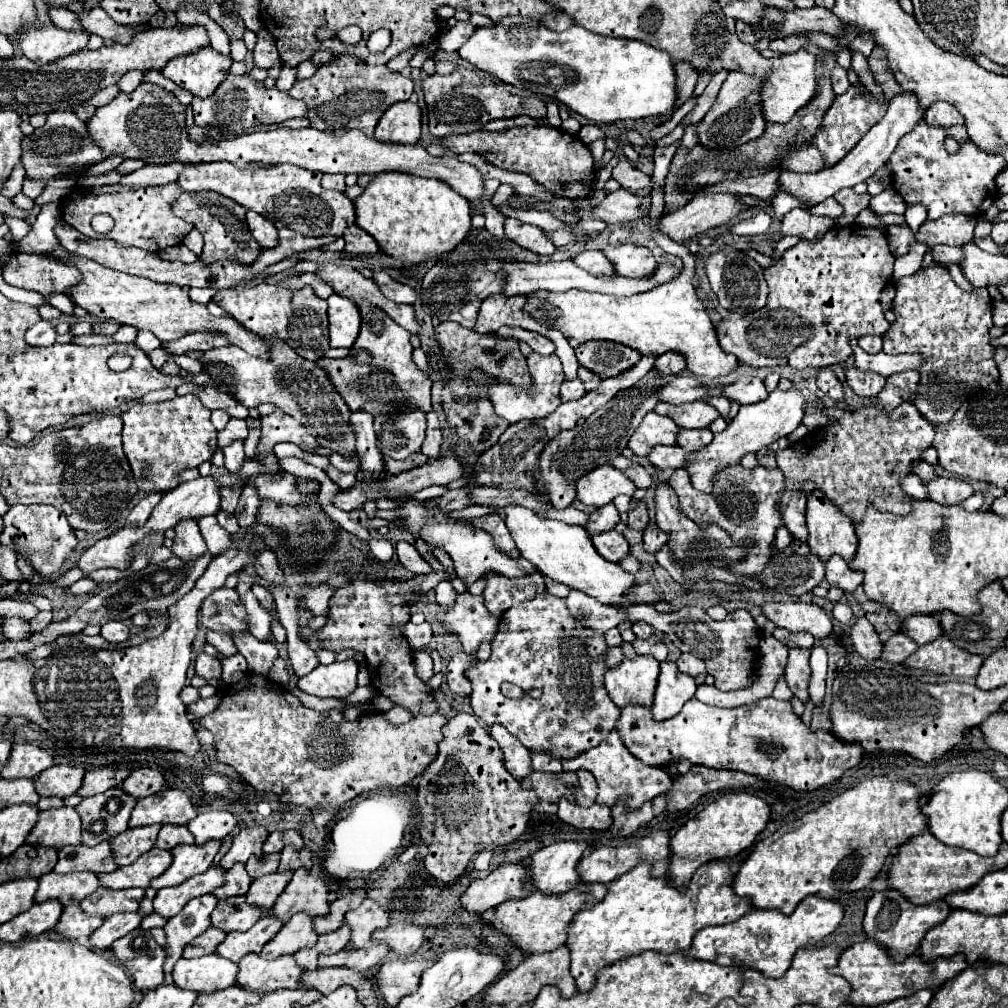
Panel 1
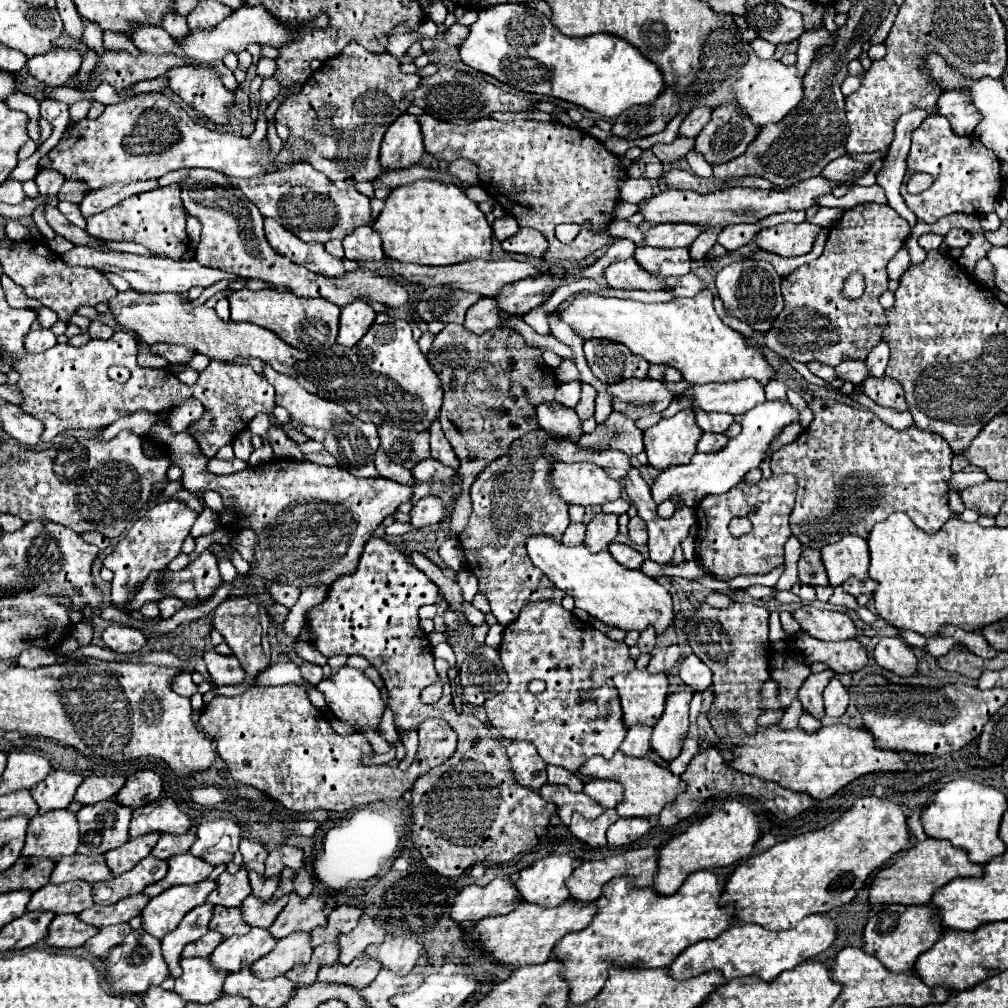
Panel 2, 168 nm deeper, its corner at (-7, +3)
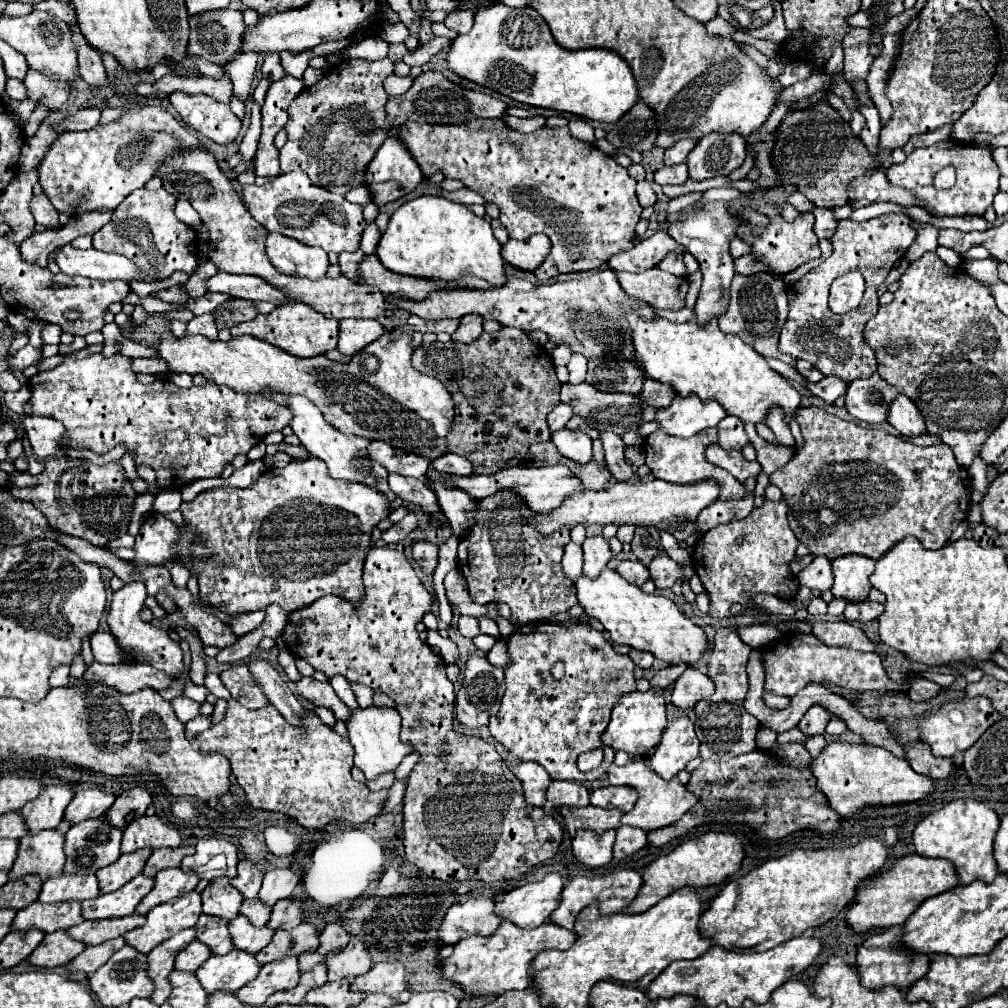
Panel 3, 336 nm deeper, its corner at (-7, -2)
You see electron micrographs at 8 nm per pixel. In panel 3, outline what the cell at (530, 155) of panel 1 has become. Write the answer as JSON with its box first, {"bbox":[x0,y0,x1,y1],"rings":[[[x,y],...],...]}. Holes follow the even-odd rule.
{"bbox":[398,119,642,283],"rings":[[[472,119],[466,125],[428,125],[408,121],[400,127],[398,135],[414,155],[424,177],[442,171],[448,179],[460,179],[488,203],[498,205],[500,221],[512,239],[528,239],[534,233],[550,237],[552,251],[534,271],[542,283],[560,273],[598,269],[606,265],[612,255],[628,251],[634,245],[634,227],[640,221],[642,211],[634,193],[636,179],[632,179],[628,169],[618,165],[610,155],[598,151],[596,145],[572,137],[568,127],[540,127],[536,133],[526,135],[522,131],[512,131],[502,119]]]}

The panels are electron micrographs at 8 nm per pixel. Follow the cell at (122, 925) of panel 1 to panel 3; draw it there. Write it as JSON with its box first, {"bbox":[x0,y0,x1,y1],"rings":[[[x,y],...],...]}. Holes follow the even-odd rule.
{"bbox":[68,937,126,973],"rings":[[[116,937],[116,939],[108,939],[100,945],[92,945],[86,947],[76,959],[72,959],[72,963],[68,965],[70,971],[84,971],[84,973],[92,973],[98,967],[102,967],[118,949],[122,949],[126,945],[124,937]]]}

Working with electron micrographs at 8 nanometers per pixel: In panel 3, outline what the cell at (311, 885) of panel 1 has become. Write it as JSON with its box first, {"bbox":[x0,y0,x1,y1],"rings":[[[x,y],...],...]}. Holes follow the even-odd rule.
{"bbox":[256,923,318,965],"rings":[[[300,923],[294,929],[278,929],[274,939],[256,953],[258,963],[266,965],[270,961],[282,959],[286,955],[300,955],[302,951],[314,951],[318,947],[318,929],[310,923]]]}

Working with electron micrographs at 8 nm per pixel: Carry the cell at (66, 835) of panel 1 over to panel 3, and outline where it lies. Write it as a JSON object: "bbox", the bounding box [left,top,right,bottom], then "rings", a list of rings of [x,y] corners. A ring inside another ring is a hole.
{"bbox":[10,829,64,879],"rings":[[[58,829],[40,831],[20,839],[16,863],[10,871],[10,879],[18,879],[28,873],[36,873],[44,879],[60,875],[64,871],[64,833]]]}

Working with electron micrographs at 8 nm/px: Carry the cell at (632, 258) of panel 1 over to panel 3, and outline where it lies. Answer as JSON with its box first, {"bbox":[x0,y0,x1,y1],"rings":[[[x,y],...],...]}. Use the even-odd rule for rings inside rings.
{"bbox":[656,253,688,277],"rings":[[[668,253],[666,259],[662,259],[660,265],[656,265],[656,267],[662,269],[662,271],[668,271],[672,275],[680,275],[680,277],[688,275],[688,271],[684,267],[684,261],[682,261],[682,255],[678,255],[678,253]]]}

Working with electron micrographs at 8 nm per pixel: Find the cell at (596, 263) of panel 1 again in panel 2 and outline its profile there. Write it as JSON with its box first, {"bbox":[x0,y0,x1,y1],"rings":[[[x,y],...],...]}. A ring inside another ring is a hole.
{"bbox":[604,258,666,290],"rings":[[[634,258],[626,262],[614,262],[604,270],[604,276],[610,288],[624,288],[624,290],[664,290],[666,278],[658,278],[648,274]]]}

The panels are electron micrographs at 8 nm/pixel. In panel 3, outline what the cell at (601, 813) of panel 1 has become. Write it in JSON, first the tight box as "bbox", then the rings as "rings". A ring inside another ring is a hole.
{"bbox":[572,831,616,869],"rings":[[[576,831],[572,839],[574,857],[592,869],[606,865],[612,859],[614,833],[616,831],[604,831],[604,835],[596,835],[596,831]]]}

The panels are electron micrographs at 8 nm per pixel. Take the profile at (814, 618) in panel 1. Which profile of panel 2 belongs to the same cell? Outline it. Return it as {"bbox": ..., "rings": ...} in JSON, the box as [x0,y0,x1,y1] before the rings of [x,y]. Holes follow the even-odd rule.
{"bbox":[792,604,856,642],"rings":[[[804,604],[792,614],[804,632],[808,632],[812,638],[826,640],[826,642],[838,642],[838,640],[850,640],[856,638],[856,626],[844,612],[832,612],[832,610],[820,610],[810,604]]]}

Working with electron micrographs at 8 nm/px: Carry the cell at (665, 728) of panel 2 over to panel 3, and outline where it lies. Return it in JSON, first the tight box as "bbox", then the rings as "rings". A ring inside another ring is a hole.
{"bbox":[650,715,700,779],"rings":[[[680,715],[662,731],[660,745],[654,747],[650,765],[662,779],[672,779],[690,759],[698,757],[698,747],[700,741],[696,737],[692,719]]]}

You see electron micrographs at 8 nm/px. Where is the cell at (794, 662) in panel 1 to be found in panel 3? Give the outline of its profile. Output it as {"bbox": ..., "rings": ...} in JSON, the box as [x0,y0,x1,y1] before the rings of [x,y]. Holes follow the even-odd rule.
{"bbox":[798,705,830,735],"rings":[[[812,705],[800,719],[798,727],[804,735],[816,735],[816,733],[824,733],[828,721],[830,721],[830,713],[822,705]]]}

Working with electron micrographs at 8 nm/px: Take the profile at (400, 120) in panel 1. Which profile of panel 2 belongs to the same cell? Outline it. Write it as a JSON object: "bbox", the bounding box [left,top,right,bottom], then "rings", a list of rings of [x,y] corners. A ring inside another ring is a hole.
{"bbox":[380,114,424,170],"rings":[[[402,114],[386,130],[380,148],[380,166],[384,170],[408,170],[420,162],[424,154],[422,132],[416,116]]]}

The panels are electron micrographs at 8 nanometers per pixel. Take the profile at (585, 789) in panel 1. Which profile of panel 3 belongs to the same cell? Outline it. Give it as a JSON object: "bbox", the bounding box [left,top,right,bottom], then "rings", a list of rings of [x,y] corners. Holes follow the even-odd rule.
{"bbox":[590,787,638,811],"rings":[[[600,787],[600,789],[594,789],[590,793],[590,803],[596,805],[596,807],[604,807],[604,809],[620,809],[620,811],[630,811],[632,805],[636,803],[638,795],[632,787]]]}

